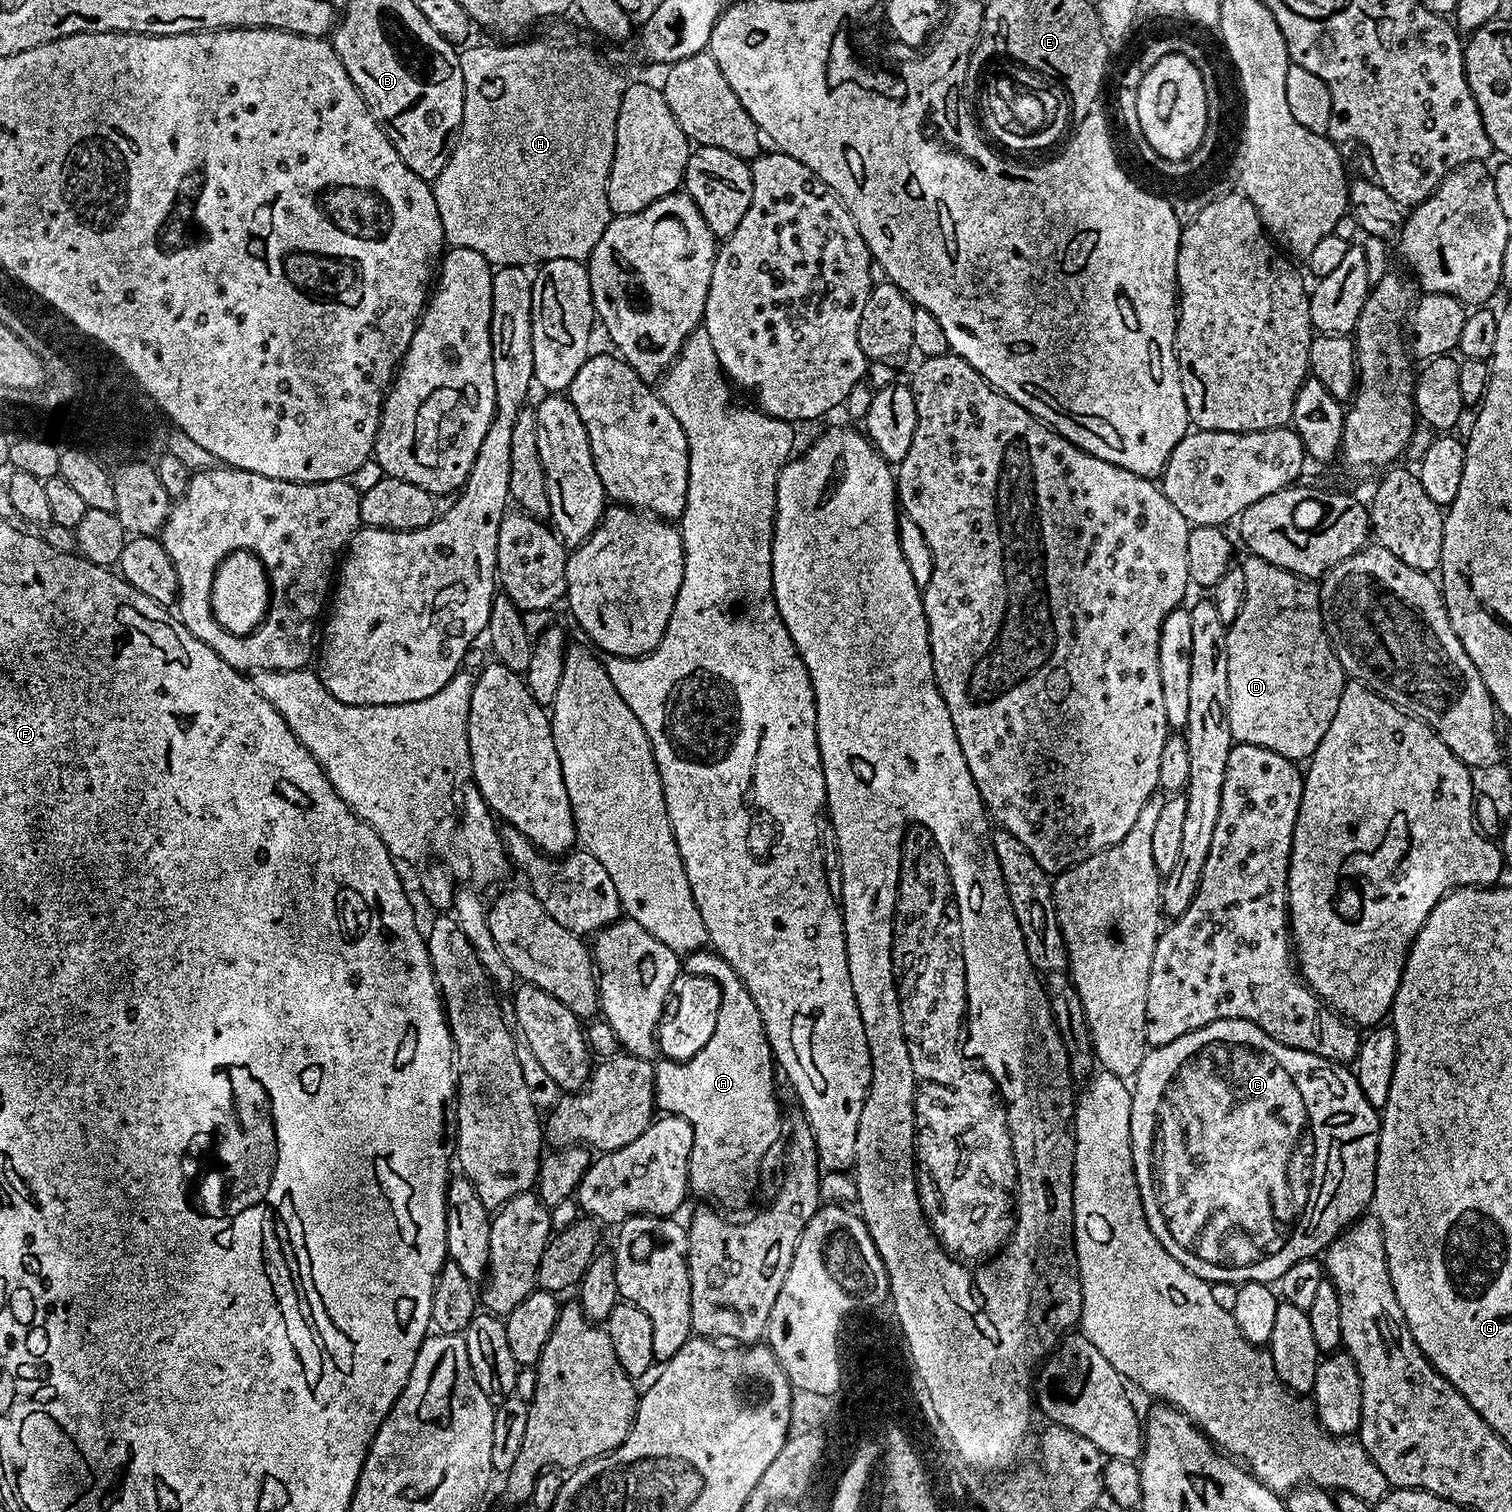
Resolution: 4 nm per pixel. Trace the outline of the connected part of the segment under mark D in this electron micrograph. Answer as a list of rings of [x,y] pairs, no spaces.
[[[1249,555],[1247,559],[1242,564],[1246,576],[1245,598],[1234,622],[1226,628],[1230,734],[1235,743],[1262,746],[1274,750],[1274,754],[1282,754],[1287,760],[1304,762],[1312,757],[1316,747],[1300,744],[1300,736],[1286,736],[1284,730],[1272,728],[1270,710],[1308,710],[1308,704],[1330,704],[1330,676],[1346,676],[1346,673],[1324,630],[1317,585],[1311,579],[1296,576],[1257,556]]]

